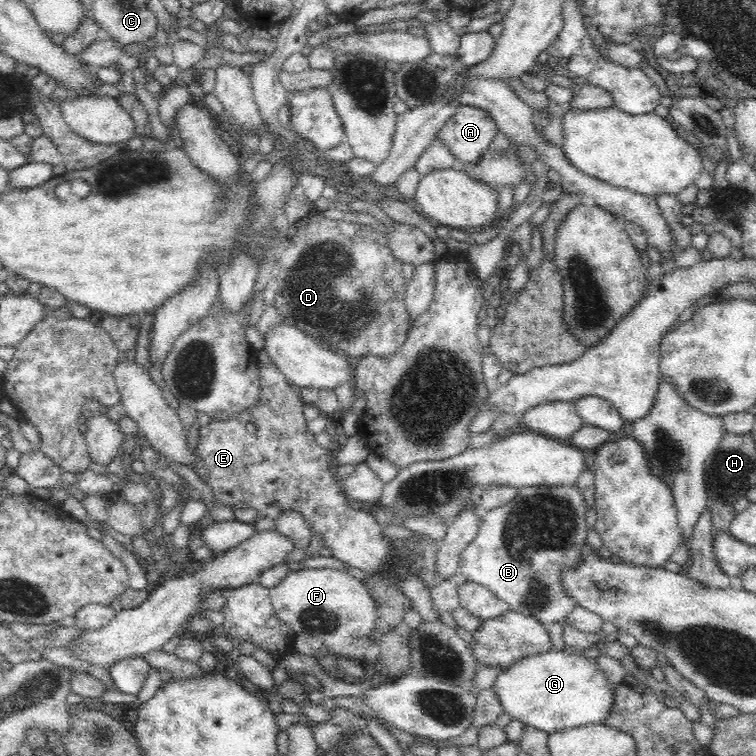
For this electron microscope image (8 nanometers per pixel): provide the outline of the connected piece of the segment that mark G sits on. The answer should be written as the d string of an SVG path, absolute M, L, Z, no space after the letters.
M551 650L502 668L500 676L496 678L494 686L490 689L496 691L504 712L508 713L512 720L522 721L524 725L530 725L548 734L576 726L586 726L586 724L604 724L604 720L610 716L614 706L614 686L598 668L596 661L563 651Z

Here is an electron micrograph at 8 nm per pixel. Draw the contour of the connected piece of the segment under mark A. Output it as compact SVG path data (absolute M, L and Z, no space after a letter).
M461 105L440 128L437 137L462 165L474 165L491 148L499 130L494 119L480 107Z

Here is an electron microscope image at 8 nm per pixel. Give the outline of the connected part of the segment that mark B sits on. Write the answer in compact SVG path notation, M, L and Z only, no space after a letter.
M577 484L564 486L531 486L519 489L518 497L513 502L510 502L507 506L500 506L498 509L483 513L482 522L479 526L477 535L472 539L472 542L469 542L468 546L462 550L462 554L460 554L459 572L466 577L468 582L475 582L491 590L492 593L496 594L496 597L508 604L510 611L533 616L545 626L560 622L564 627L568 627L568 619L566 618L568 618L570 612L578 606L578 603L566 593L566 589L564 589L562 583L560 583L562 582L560 576L562 576L562 570L574 568L574 566L580 562L580 558L582 558L582 548L584 548L584 544L586 544L586 537L589 531L588 527L586 527L586 512L587 507L585 499Z

